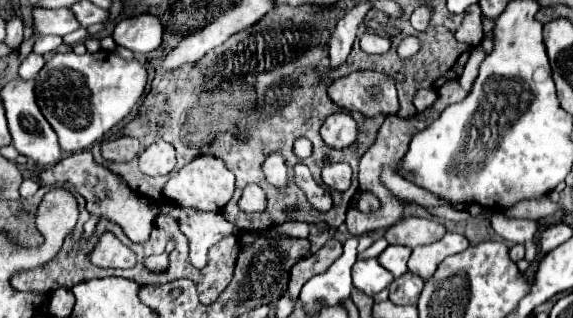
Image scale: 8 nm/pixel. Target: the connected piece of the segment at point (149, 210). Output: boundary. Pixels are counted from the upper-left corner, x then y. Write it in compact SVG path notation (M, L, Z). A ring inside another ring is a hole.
M79 151L79 153L73 153L65 159L61 159L59 163L43 171L39 175L39 181L49 187L52 185L69 185L85 197L87 211L91 213L91 217L85 223L85 239L81 243L85 243L87 235L94 232L99 217L107 217L107 219L115 221L133 243L143 243L149 239L149 233L153 229L153 219L155 219L153 207L149 203L141 201L141 197L135 191L131 191L117 175L113 175L109 169L97 165L91 157L91 151Z

